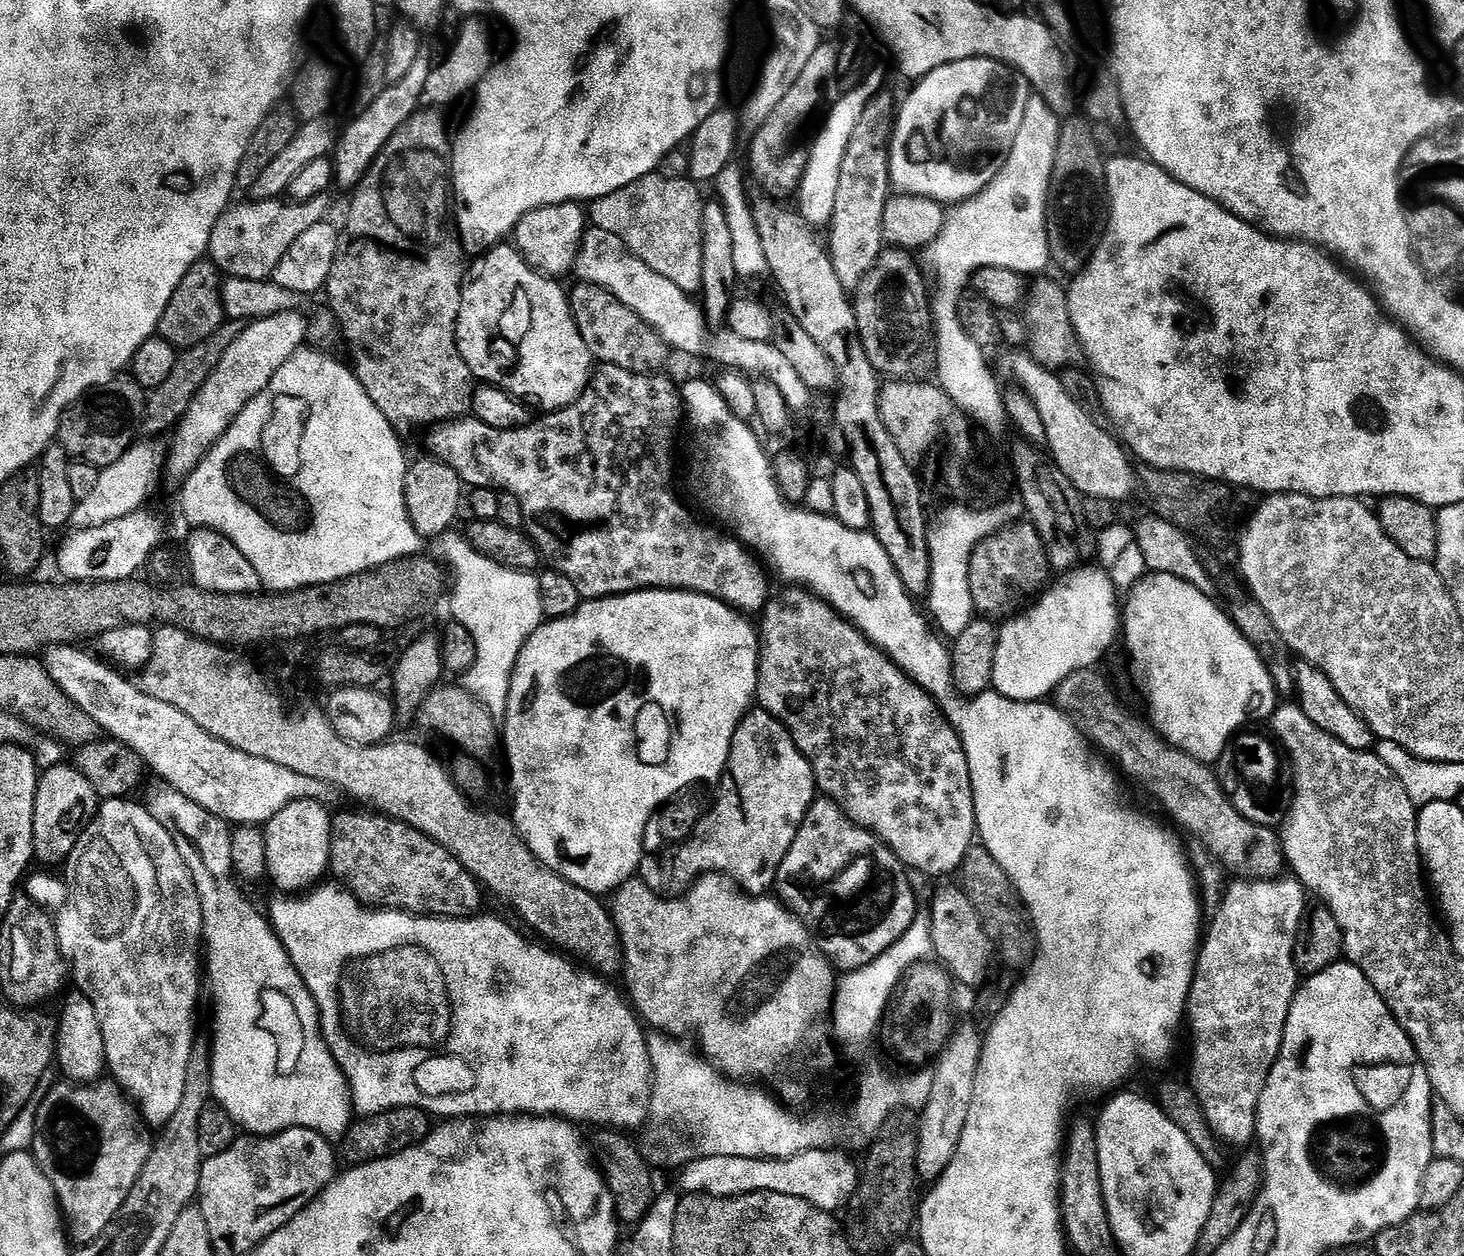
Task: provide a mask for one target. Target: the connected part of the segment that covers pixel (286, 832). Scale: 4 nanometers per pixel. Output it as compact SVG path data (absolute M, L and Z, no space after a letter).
M295 800L290 802L290 806L286 806L286 810L278 810L278 814L274 814L274 818L270 818L264 828L264 833L266 834L266 856L268 858L268 876L270 880L273 880L276 884L285 884L285 889L288 890L308 890L313 886L319 885L321 881L325 879L324 871L327 873L329 871L330 865L332 863L332 817L333 813L331 811L327 812L324 809L325 805L318 800Z

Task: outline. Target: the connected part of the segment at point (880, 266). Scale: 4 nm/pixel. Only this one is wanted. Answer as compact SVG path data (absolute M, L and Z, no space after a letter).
M889 247L854 300L866 358L881 377L892 382L928 382L938 368L934 300L928 297L928 284L912 256L911 251Z

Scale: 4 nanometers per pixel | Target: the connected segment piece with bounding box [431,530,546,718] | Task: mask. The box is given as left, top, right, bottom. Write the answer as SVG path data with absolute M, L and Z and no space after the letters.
M449 530L431 541L435 559L441 565L446 566L447 571L456 579L456 585L451 585L452 612L455 623L466 626L466 630L474 638L476 643L476 664L463 677L463 687L480 701L487 705L493 716L500 718L508 710L508 691L512 689L512 671L520 657L525 642L534 635L545 623L544 606L542 604L542 590L539 579L530 572L516 572L512 568L506 568L496 560L485 556L483 552L473 544L463 531Z

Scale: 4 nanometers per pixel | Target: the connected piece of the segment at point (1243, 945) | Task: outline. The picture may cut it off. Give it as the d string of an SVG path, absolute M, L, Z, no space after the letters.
M1244 878L1241 884L1233 886L1229 892L1223 895L1219 903L1220 913L1216 916L1216 921L1212 924L1212 929L1207 929L1206 937L1203 939L1202 947L1198 952L1196 962L1196 979L1192 981L1192 995L1190 997L1190 1018L1196 1021L1196 1030L1200 1034L1200 1042L1196 1050L1196 1061L1192 1064L1191 1087L1197 1096L1200 1097L1201 1107L1206 1110L1205 1115L1212 1125L1213 1131L1221 1138L1228 1138L1234 1144L1241 1146L1251 1145L1257 1139L1256 1118L1260 1114L1260 1099L1262 1090L1268 1081L1270 1070L1280 1053L1280 1047L1284 1041L1284 1031L1286 1030L1286 1018L1290 1014L1290 1006L1296 997L1296 990L1302 983L1302 973L1296 966L1296 941L1300 934L1300 925L1304 922L1306 903L1306 889L1299 879L1276 880L1280 878Z

